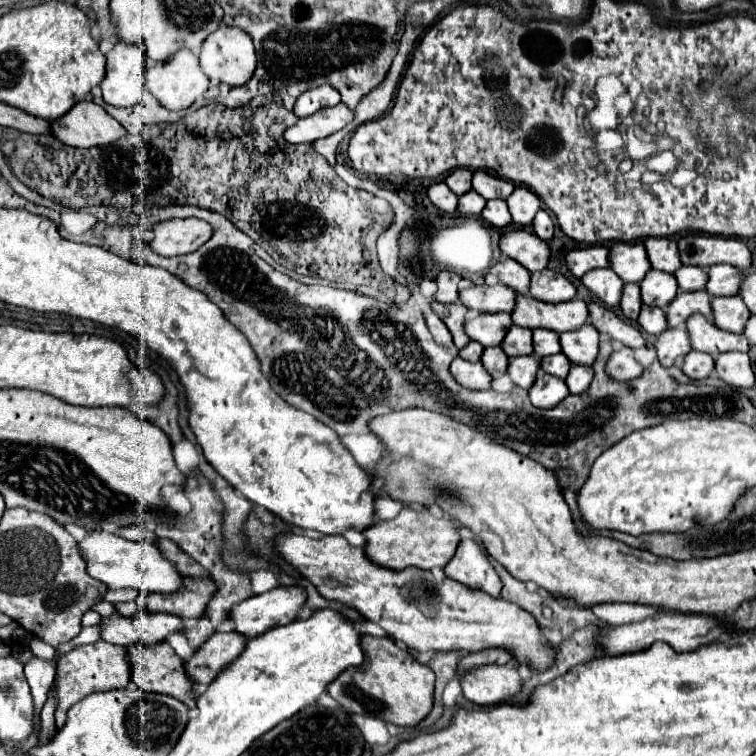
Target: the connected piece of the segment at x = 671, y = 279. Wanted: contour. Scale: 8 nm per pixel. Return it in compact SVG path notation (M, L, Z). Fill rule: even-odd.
M648 271L646 277L640 283L642 289L642 303L646 305L656 305L666 309L668 303L678 295L678 283L672 273L666 271Z

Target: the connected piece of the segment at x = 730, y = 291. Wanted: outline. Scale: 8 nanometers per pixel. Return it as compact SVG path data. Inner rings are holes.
M716 265L716 267L708 269L706 291L712 297L718 297L718 295L738 295L742 279L744 279L744 273L740 269L728 267L728 265Z

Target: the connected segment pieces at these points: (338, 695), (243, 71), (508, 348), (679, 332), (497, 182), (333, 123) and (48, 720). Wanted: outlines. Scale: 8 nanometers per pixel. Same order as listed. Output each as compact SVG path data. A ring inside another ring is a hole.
M362 637L362 649L364 649L364 663L358 667L348 667L348 671L342 671L340 677L336 677L328 685L328 693L350 713L356 715L370 715L378 717L386 723L394 723L400 727L414 727L418 725L430 711L432 711L432 699L434 699L434 671L422 663L418 663L406 649L400 649L390 637Z
M220 25L202 43L200 67L210 79L218 79L218 81L228 83L228 85L244 85L244 83L248 83L248 79L254 75L254 69L256 69L256 53L254 53L252 37L246 31L238 29L238 27Z
M516 325L510 327L502 341L502 349L506 351L508 357L518 357L518 355L532 355L532 329L520 329Z
M686 327L666 329L656 339L656 351L658 351L658 361L662 363L662 367L672 367L678 357L688 355L692 351L692 345L690 345Z
M474 171L472 189L478 191L484 199L508 199L508 195L514 191L514 183L508 183L506 179L488 171Z
M338 103L336 107L316 111L310 117L302 117L294 127L290 127L284 133L284 139L294 145L312 143L316 139L336 133L338 129L346 127L352 119L354 119L354 111L350 107L344 107L344 103Z
M54 685L48 689L48 699L44 703L42 709L42 743L48 743L52 737L52 729L54 729L54 707L56 707L56 697L54 697Z

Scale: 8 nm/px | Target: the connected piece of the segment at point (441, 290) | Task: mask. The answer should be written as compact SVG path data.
M440 271L436 277L438 283L438 291L434 295L436 301L440 303L456 303L458 301L458 281L462 277L458 273L452 271Z

